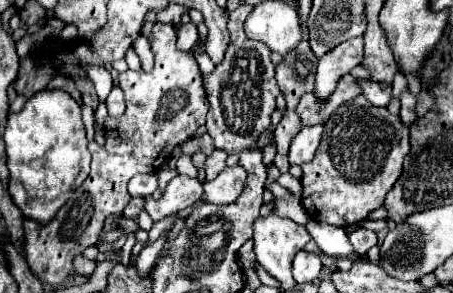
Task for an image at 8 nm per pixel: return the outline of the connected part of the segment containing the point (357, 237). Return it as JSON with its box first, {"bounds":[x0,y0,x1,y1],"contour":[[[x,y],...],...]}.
{"bounds":[349,227,377,255],"contour":[[[359,227],[357,231],[353,231],[353,233],[349,235],[349,241],[351,241],[355,253],[363,255],[363,253],[367,253],[373,245],[377,245],[377,233],[375,233],[375,231],[369,231],[369,229],[365,229],[365,227]]]}

